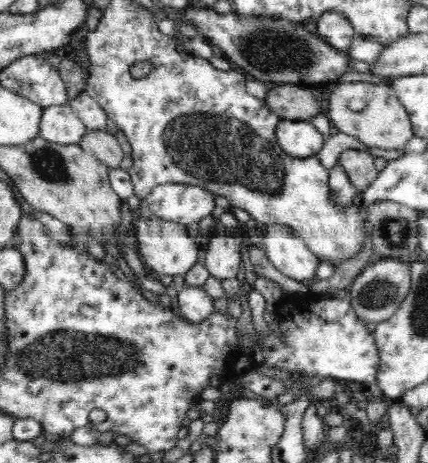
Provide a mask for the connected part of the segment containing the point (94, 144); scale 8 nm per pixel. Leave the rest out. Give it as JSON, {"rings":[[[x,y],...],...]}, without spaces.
{"rings":[[[87,130],[78,143],[111,169],[119,167],[125,156],[115,135],[107,133],[107,130]]]}

